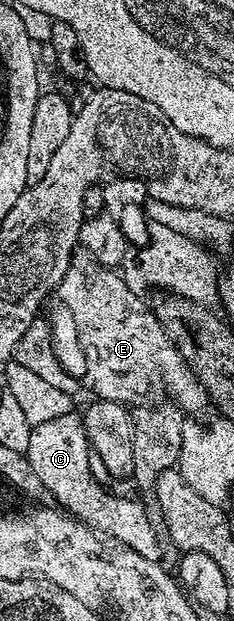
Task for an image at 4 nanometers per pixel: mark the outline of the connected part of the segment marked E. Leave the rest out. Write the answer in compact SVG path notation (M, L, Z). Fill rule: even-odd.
M84 259L73 260L59 289L59 297L73 315L73 328L85 355L84 387L86 384L96 399L126 406L137 402L132 400L147 395L152 388L165 388L173 399L170 401L186 414L208 409L209 395L199 378L195 378L191 366L187 366L160 315L124 284L120 271Z

